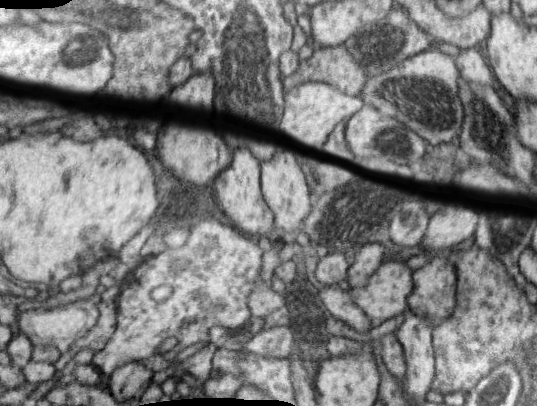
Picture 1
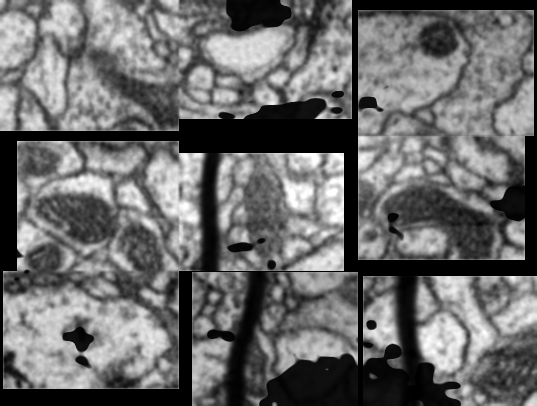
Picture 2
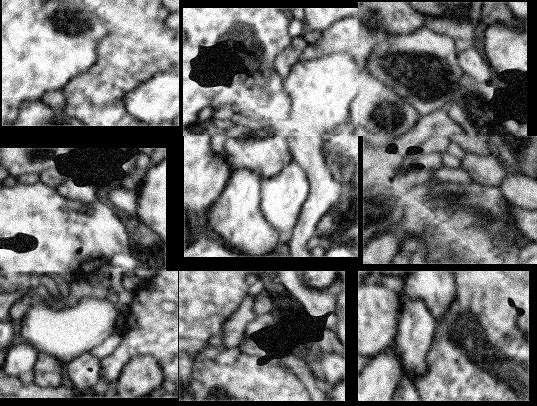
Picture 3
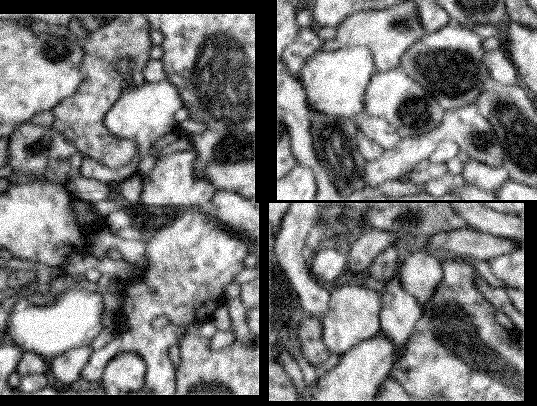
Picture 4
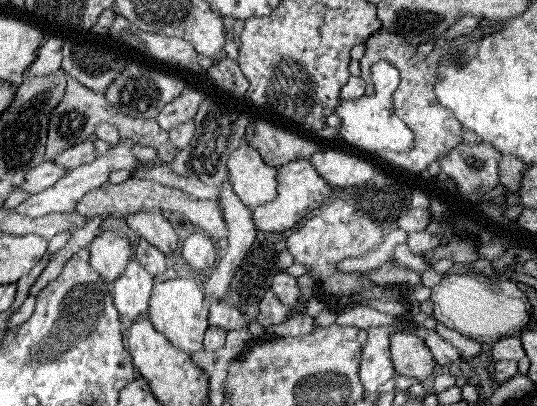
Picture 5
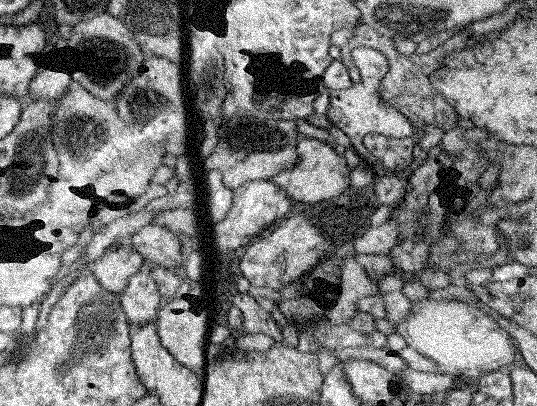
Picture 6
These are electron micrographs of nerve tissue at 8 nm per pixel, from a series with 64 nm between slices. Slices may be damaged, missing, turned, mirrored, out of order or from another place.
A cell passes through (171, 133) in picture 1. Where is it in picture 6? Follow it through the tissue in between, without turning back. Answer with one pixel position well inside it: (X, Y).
(319, 176)

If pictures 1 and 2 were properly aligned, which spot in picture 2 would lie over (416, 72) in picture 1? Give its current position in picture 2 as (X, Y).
(69, 192)

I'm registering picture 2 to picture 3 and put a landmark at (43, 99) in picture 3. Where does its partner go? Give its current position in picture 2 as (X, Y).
(412, 115)

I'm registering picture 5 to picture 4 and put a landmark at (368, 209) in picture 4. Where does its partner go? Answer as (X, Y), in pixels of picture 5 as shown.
(162, 197)

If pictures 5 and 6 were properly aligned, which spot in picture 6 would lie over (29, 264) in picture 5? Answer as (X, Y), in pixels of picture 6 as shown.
(35, 285)

